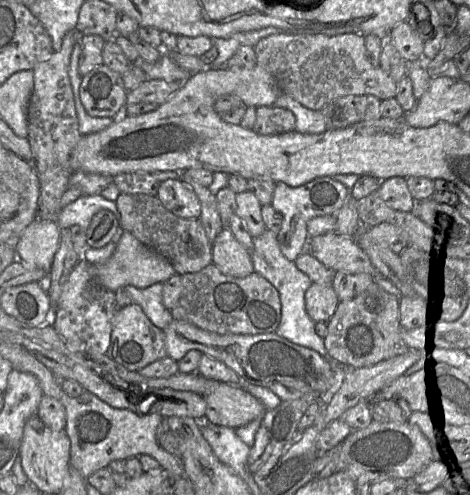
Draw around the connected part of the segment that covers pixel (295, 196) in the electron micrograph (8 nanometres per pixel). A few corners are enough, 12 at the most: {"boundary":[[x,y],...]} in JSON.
{"boundary":[[327,176],[298,187],[275,183],[282,254],[295,261],[308,245],[308,221],[332,215],[348,188]]}

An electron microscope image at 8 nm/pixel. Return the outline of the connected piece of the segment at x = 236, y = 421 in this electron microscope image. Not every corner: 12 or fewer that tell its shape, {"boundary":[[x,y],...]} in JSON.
{"boundary":[[219,382],[204,419],[238,428],[262,418],[260,400],[239,386]]}

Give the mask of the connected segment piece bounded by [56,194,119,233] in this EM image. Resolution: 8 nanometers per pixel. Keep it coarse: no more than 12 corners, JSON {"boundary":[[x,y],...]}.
{"boundary":[[81,195],[56,218],[60,229],[78,225],[86,233],[100,210],[119,218],[115,201]]}

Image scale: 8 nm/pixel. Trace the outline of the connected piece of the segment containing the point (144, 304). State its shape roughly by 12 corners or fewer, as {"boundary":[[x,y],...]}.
{"boundary":[[163,283],[124,290],[156,327],[174,319],[162,301]]}

